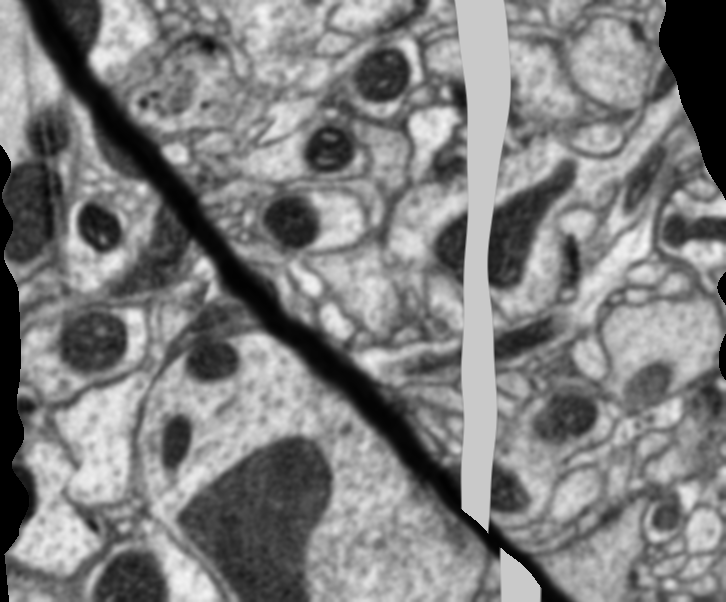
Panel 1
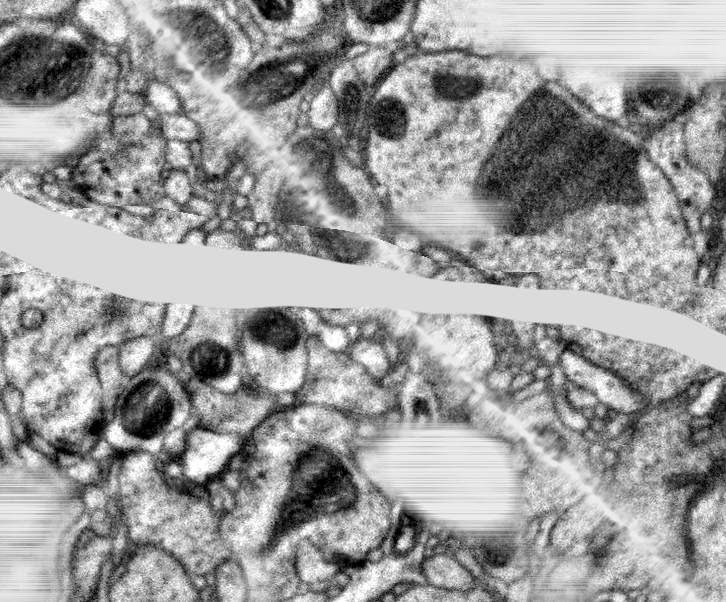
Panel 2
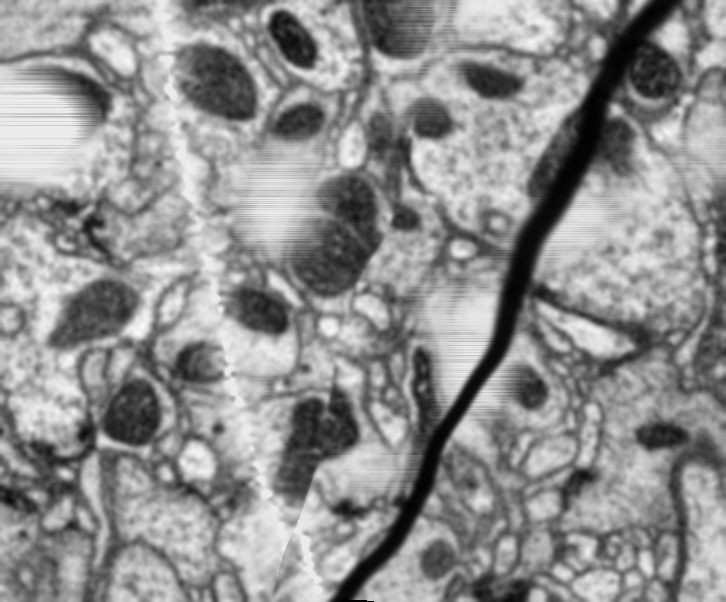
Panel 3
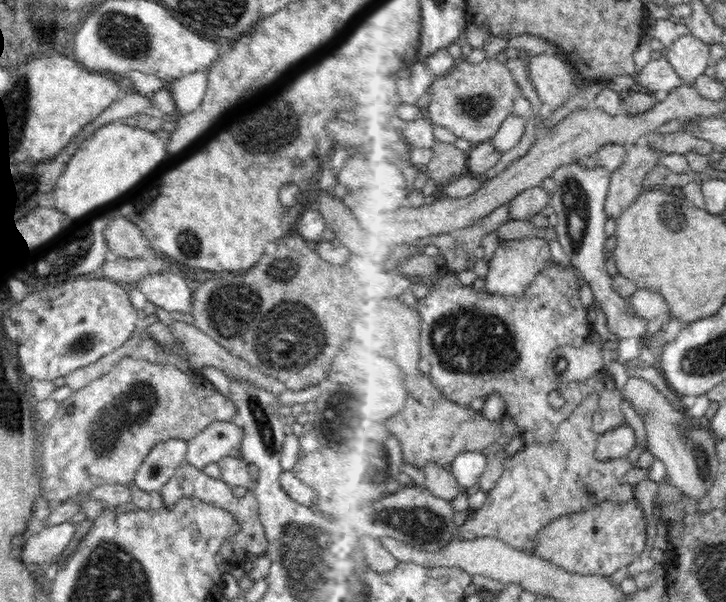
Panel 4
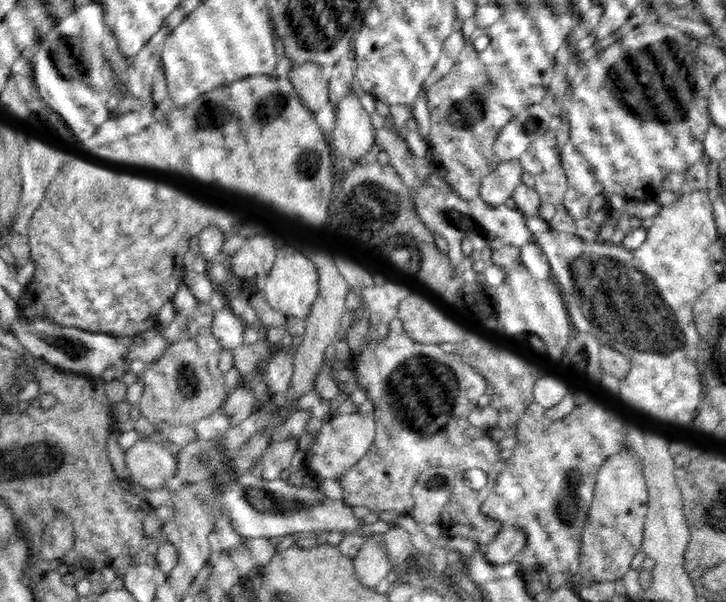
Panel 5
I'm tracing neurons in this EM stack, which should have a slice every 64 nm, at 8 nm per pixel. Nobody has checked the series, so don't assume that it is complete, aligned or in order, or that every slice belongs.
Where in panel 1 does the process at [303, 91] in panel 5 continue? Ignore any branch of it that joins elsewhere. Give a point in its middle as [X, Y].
[175, 320]

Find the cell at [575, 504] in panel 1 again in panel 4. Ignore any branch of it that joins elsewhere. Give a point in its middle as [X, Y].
[551, 78]

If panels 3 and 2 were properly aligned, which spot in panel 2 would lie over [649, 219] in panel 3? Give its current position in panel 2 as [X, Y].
[644, 234]

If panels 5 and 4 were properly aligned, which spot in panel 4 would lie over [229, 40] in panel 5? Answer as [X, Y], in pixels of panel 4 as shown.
[109, 184]

